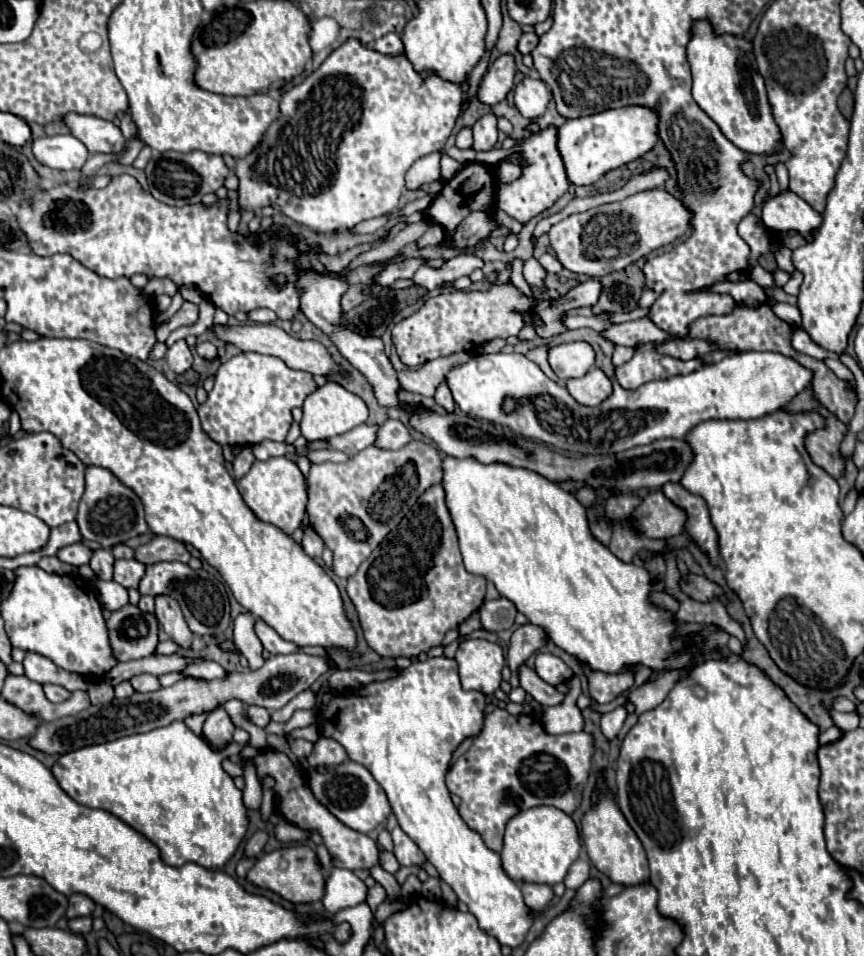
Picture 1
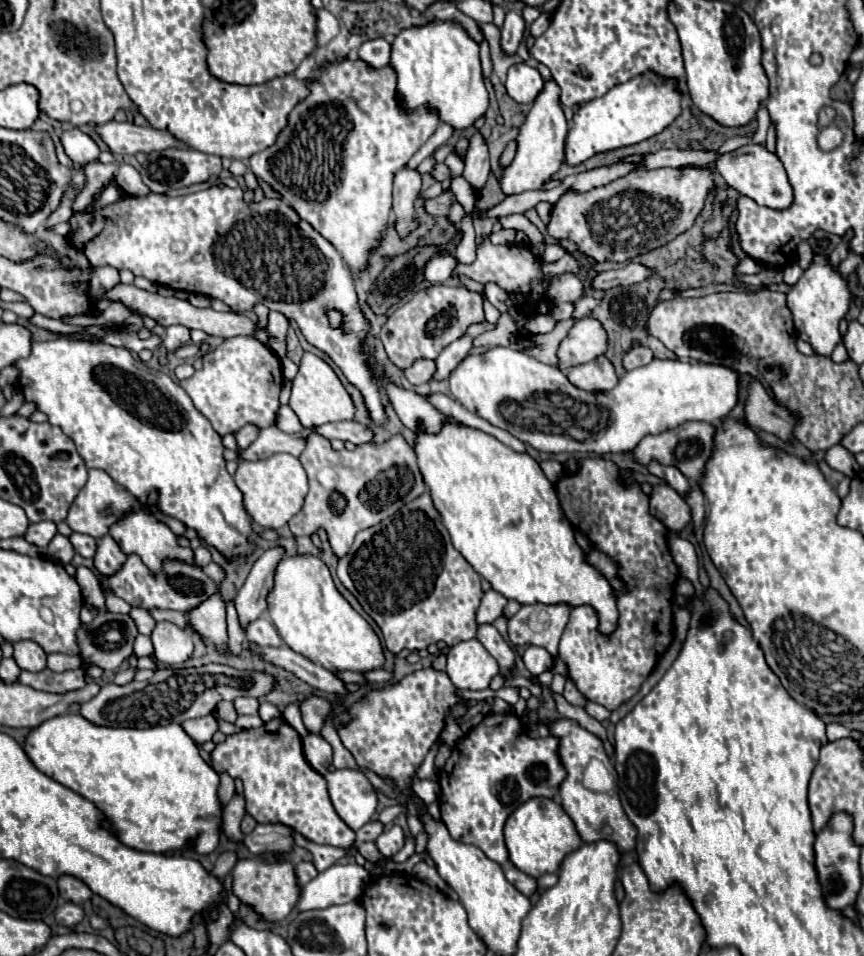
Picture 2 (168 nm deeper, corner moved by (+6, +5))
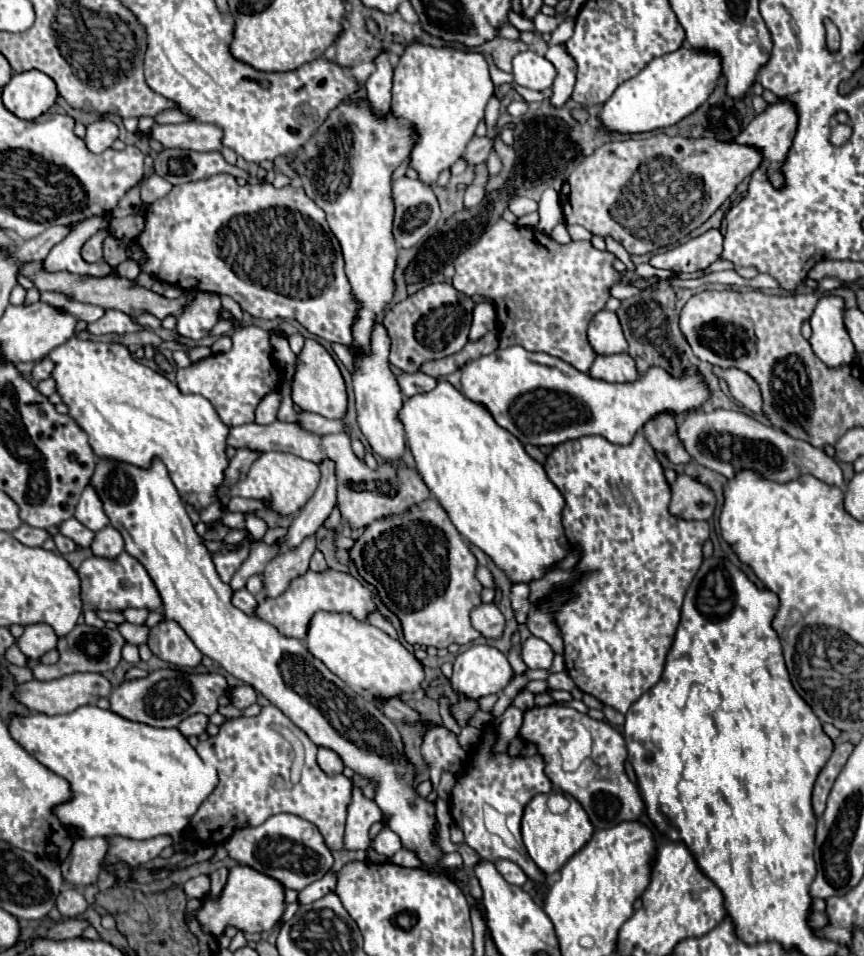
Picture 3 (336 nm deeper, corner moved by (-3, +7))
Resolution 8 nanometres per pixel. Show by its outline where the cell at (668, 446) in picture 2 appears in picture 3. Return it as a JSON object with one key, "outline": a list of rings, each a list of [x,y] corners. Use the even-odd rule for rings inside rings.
{"outline":[[[716,408],[712,412],[690,412],[684,422],[678,424],[678,436],[698,464],[716,470],[726,478],[732,478],[742,470],[754,470],[758,476],[782,484],[804,474],[812,474],[830,486],[842,486],[842,470],[834,458],[824,454],[824,450],[814,448],[808,442],[794,440],[782,430],[764,426],[742,412],[724,408]]]}

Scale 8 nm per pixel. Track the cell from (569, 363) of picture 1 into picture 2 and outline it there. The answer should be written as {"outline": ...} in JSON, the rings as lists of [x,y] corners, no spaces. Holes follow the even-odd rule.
{"outline":[[[583,318],[573,324],[565,340],[557,348],[557,368],[563,372],[579,364],[591,362],[607,350],[607,336],[601,324],[593,318]]]}

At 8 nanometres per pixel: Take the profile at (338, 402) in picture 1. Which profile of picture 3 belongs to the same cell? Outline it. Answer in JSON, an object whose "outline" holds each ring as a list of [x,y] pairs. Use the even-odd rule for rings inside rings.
{"outline":[[[306,338],[302,352],[296,356],[296,374],[292,380],[292,400],[302,410],[320,414],[324,418],[342,418],[346,414],[348,398],[346,398],[346,386],[344,386],[342,374],[334,358],[328,354],[328,350],[322,344],[318,344],[314,338]]]}

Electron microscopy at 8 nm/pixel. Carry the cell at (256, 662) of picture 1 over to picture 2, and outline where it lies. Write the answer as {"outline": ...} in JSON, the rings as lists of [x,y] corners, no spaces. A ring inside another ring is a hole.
{"outline":[[[271,548],[265,550],[259,560],[253,564],[247,582],[235,596],[235,610],[239,616],[239,624],[245,630],[253,620],[261,618],[263,612],[267,610],[265,596],[273,586],[273,572],[277,562],[281,560],[283,550],[281,548]]]}

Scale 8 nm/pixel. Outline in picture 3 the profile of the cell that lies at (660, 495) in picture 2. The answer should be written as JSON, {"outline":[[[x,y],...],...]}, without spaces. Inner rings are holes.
{"outline":[[[680,474],[672,484],[670,512],[684,520],[708,520],[714,514],[716,496],[706,484],[694,476]]]}

